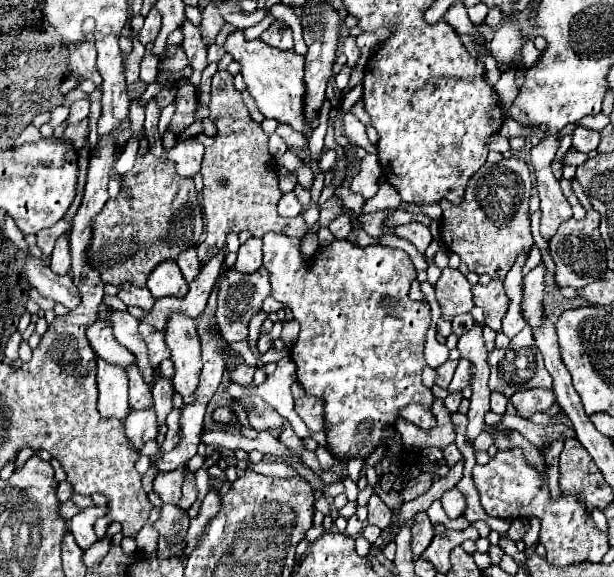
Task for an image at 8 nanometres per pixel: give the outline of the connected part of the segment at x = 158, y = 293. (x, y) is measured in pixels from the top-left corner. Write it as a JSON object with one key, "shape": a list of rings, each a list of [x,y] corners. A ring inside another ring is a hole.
{"shape":[[[164,260],[164,264],[158,264],[152,270],[152,274],[148,276],[146,286],[154,298],[184,296],[188,292],[188,282],[184,280],[184,276],[174,260]],[[172,278],[180,278],[180,280],[172,280]]]}

